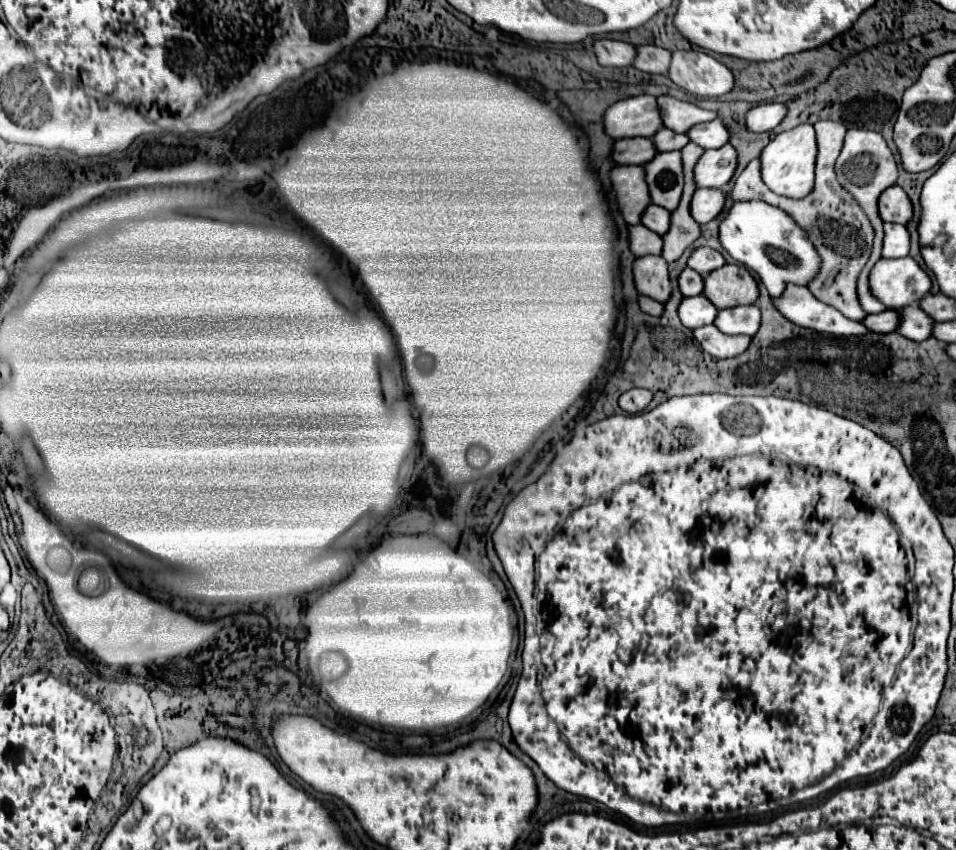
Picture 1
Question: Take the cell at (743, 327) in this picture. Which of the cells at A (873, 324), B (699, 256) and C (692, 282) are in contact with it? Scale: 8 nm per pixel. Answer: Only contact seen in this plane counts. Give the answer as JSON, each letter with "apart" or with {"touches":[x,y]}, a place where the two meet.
{"A":"apart","B":"apart","C":"apart"}

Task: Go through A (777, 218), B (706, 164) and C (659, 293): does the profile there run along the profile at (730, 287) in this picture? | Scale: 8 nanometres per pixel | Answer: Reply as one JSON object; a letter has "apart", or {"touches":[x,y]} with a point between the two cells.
{"A":{"touches":[747,269]},"B":"apart","C":"apart"}

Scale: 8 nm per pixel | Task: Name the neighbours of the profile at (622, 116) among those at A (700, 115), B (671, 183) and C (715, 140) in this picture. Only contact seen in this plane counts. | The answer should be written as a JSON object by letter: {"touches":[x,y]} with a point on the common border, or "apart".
{"A":{"touches":[659,111]},"B":"apart","C":"apart"}

